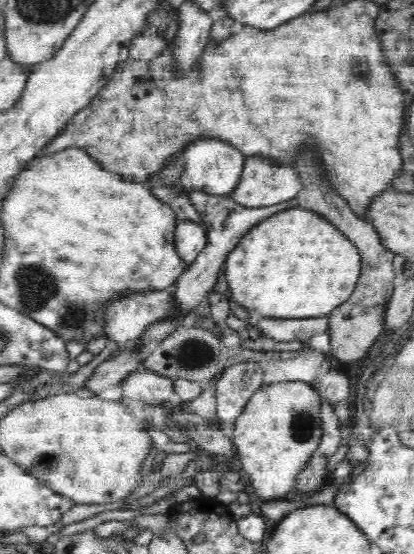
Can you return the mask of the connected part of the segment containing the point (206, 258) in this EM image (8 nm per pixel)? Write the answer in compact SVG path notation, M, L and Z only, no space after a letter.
M188 185L184 191L186 191L191 204L197 209L197 212L200 212L203 218L202 224L206 228L207 242L205 248L195 258L191 266L186 268L185 272L177 278L176 284L169 289L171 289L171 293L173 293L173 297L179 305L187 307L188 310L195 310L195 307L201 304L201 300L207 298L207 295L214 291L213 286L219 278L221 266L225 264L227 255L237 246L237 240L241 240L263 218L289 208L290 200L271 206L249 208L235 202L230 195L219 197L216 194L201 193Z

